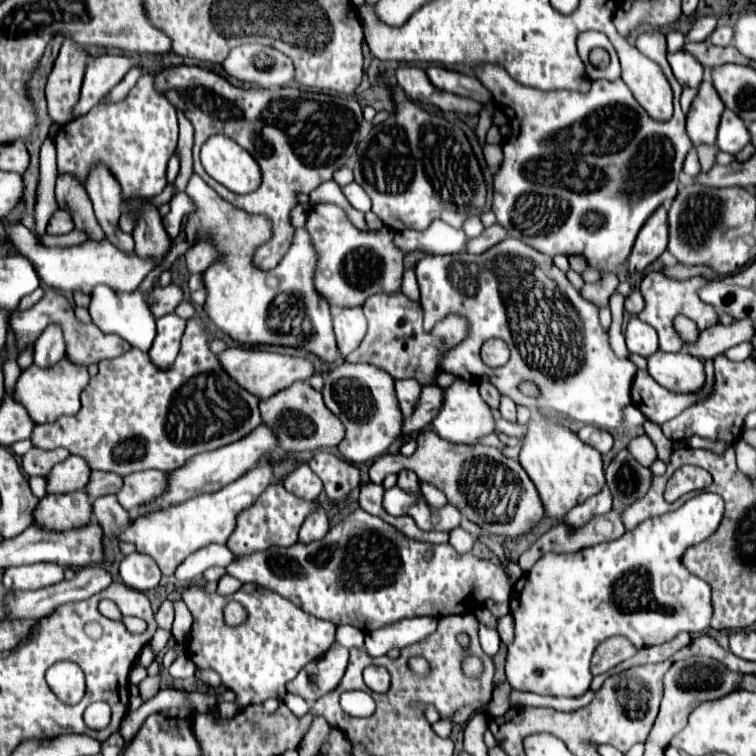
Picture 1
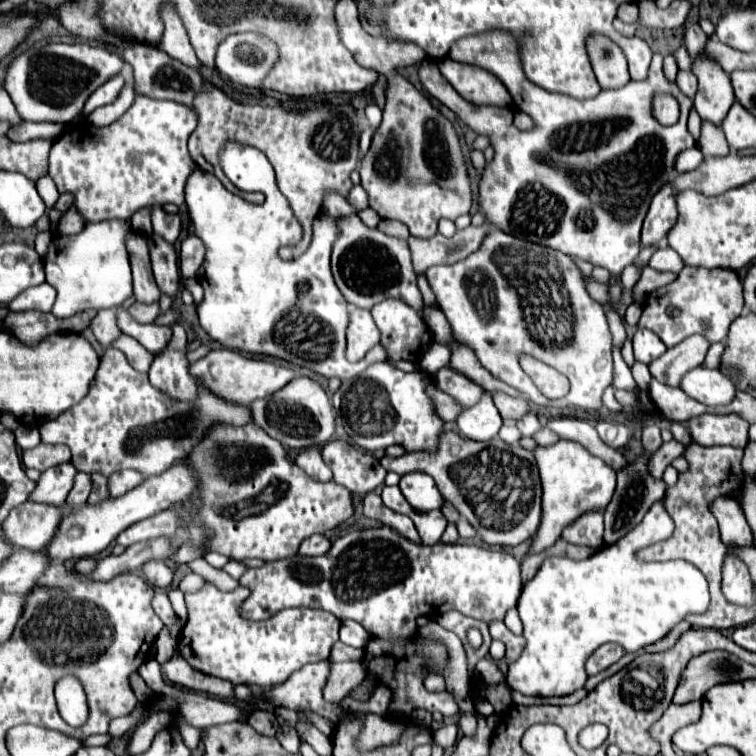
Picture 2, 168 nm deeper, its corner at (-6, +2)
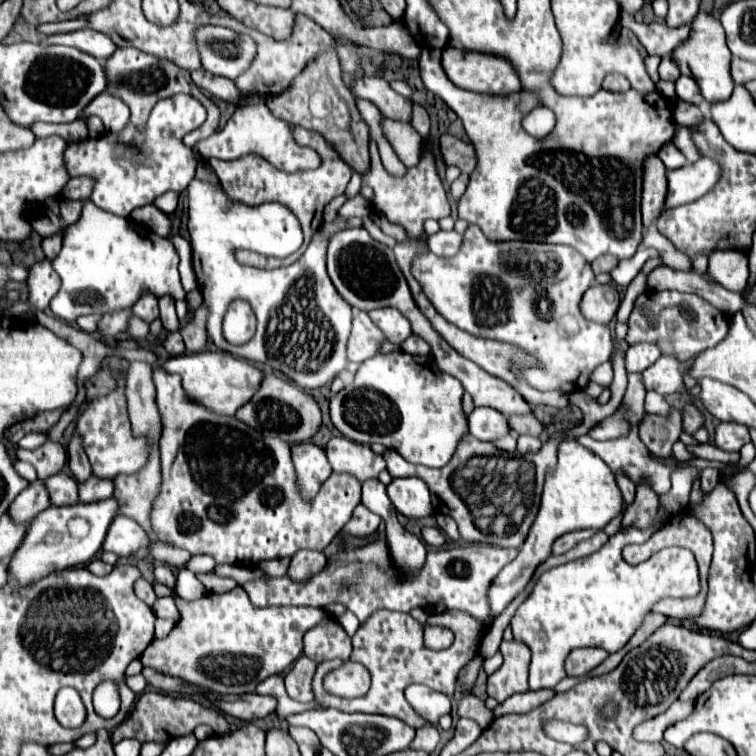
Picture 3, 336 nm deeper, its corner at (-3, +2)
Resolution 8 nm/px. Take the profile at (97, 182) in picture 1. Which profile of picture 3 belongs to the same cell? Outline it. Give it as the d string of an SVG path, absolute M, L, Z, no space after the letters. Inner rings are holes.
M143 292L143 296L139 298L139 302L135 302L133 306L135 316L139 316L141 320L153 322L159 316L159 308L157 308L157 296L153 296L151 292Z

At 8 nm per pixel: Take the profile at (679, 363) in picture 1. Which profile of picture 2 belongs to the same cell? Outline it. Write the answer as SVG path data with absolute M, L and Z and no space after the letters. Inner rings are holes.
M694 368L690 374L698 374L702 378L692 380L692 396L706 404L706 406L720 406L720 404L730 404L736 398L736 388L734 384L718 370L708 370L708 368Z

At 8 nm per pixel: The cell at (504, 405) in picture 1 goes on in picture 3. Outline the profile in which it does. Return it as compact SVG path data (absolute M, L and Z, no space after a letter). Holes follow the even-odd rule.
M519 436L519 444L517 444L519 452L531 452L535 448L541 448L541 440L537 436Z

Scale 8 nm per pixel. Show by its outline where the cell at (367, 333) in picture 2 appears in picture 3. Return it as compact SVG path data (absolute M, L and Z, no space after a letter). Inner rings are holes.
M359 312L353 318L353 330L347 340L347 358L349 362L361 364L367 358L375 356L381 342L385 340L383 332L371 322L367 312Z

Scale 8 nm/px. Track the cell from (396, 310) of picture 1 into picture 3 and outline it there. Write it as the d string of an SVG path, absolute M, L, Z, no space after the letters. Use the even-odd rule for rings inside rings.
M377 308L371 310L369 316L393 344L403 344L413 334L411 322L397 308Z

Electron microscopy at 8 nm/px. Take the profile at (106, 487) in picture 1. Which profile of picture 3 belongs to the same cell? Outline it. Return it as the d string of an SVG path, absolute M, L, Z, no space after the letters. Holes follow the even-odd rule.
M65 472L47 478L47 490L51 492L51 502L55 506L67 506L79 502L79 482Z

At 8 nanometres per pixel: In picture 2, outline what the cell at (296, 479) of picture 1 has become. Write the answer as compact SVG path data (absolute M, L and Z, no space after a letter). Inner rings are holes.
M318 446L302 450L302 452L298 454L298 458L296 458L296 464L298 464L310 478L314 478L314 480L318 480L318 482L328 482L328 480L332 480L332 470L324 464Z

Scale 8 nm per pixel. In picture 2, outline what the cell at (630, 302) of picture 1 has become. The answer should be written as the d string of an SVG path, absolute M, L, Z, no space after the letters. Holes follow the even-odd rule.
M630 304L628 310L626 310L626 316L624 316L624 324L628 326L636 326L638 320L640 320L640 312L642 312L642 306L640 304Z

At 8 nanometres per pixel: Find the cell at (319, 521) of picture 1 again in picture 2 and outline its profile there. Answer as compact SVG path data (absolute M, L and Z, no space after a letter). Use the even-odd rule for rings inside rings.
M310 536L302 542L298 554L302 554L302 556L320 556L320 554L326 554L328 550L330 550L330 542L324 536Z

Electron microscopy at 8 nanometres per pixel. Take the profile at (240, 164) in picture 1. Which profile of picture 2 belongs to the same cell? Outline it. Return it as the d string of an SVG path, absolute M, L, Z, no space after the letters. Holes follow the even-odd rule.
M228 142L220 152L220 164L232 184L246 192L262 192L266 196L264 204L250 204L240 196L228 192L222 182L200 168L192 172L186 182L186 206L190 210L194 234L204 242L206 256L204 264L197 271L197 278L204 288L202 304L198 306L200 326L208 332L208 336L230 348L248 354L264 354L282 358L286 362L308 368L324 378L340 378L352 380L358 370L364 370L364 364L352 364L346 360L346 328L348 328L348 302L338 290L332 272L330 272L330 252L332 244L338 238L338 220L344 216L328 216L322 212L314 220L314 236L310 248L296 260L282 260L278 252L272 250L268 242L268 220L282 220L282 192L274 178L274 168L268 164L268 158L252 146L242 146L236 142Z

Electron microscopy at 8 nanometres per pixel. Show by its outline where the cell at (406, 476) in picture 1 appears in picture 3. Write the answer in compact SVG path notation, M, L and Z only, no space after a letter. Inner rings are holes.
M395 478L387 486L387 494L403 516L425 518L427 512L433 512L429 488L421 478Z

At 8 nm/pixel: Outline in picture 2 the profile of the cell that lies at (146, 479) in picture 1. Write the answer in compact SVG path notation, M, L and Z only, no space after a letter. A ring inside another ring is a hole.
M122 470L122 472L116 472L108 478L108 492L116 498L116 496L122 496L124 492L136 488L140 482L142 482L142 474L140 472L134 472L134 470Z

